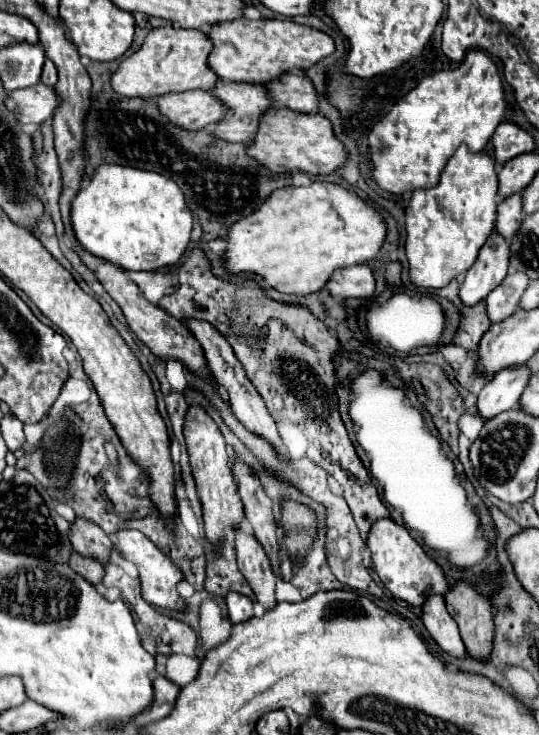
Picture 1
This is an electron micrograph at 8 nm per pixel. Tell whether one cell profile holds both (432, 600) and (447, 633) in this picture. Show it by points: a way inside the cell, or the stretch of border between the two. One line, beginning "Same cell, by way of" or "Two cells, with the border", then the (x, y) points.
Same cell, by way of (440, 617)

